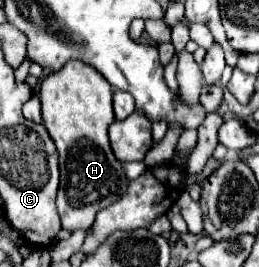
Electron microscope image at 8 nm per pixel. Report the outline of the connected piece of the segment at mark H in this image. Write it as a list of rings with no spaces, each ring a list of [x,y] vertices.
[[[69,60],[61,72],[51,72],[39,82],[43,126],[59,152],[61,184],[57,210],[61,226],[71,232],[87,230],[101,208],[107,208],[127,192],[127,176],[107,138],[107,128],[115,120],[111,96],[113,86],[101,78],[101,72],[89,68],[89,64],[81,64],[81,60]]]

